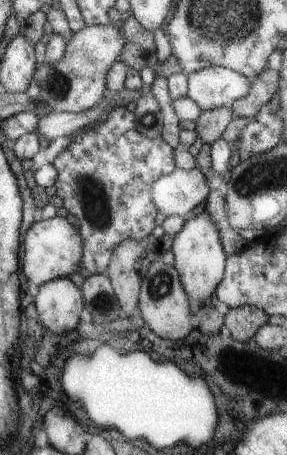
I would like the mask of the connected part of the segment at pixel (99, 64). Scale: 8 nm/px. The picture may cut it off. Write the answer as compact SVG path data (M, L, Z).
M85 25L72 33L65 45L63 58L53 64L43 62L35 70L35 84L39 86L36 101L45 104L54 112L85 112L99 104L107 93L107 71L118 60L126 44L126 37L119 32L118 25Z

